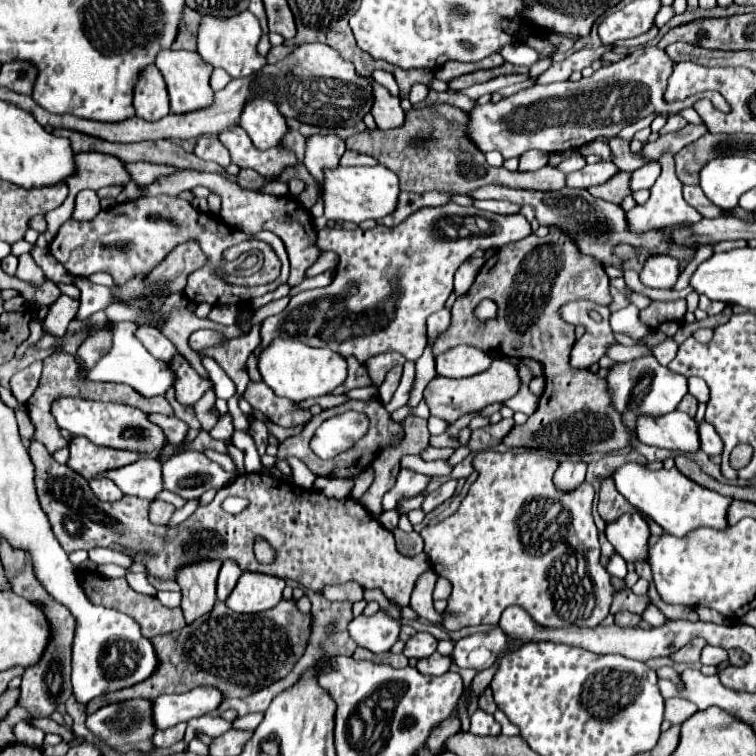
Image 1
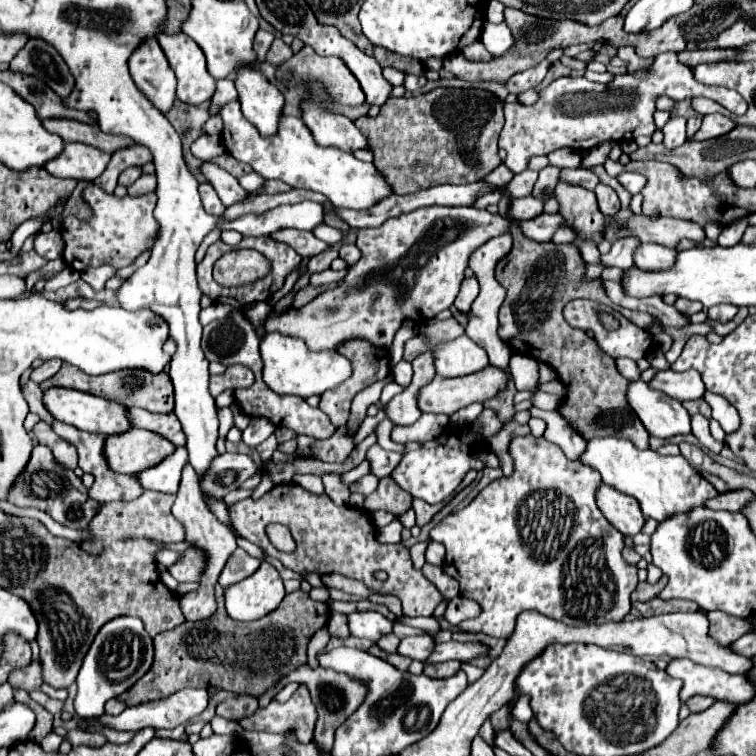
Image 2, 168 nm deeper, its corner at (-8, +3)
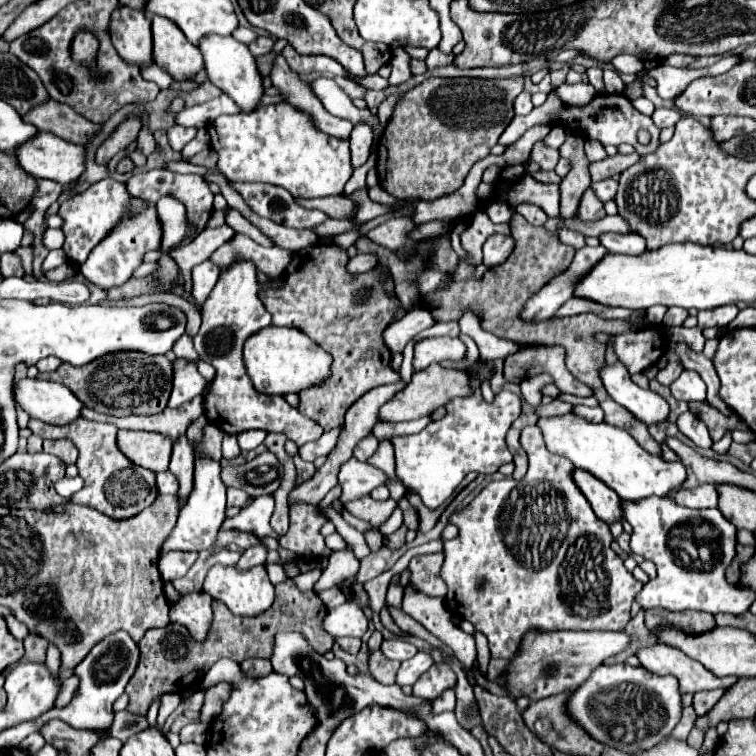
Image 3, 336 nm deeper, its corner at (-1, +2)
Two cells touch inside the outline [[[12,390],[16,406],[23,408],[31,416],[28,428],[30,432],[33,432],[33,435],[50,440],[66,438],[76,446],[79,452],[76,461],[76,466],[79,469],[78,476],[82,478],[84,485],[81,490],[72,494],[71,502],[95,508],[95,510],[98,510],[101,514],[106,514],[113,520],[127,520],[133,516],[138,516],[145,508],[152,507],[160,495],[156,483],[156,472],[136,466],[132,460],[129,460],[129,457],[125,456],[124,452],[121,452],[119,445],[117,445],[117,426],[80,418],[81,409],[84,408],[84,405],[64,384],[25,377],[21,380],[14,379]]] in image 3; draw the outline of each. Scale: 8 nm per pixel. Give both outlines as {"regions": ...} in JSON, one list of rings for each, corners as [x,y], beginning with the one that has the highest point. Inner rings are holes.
{"regions":[[[[37,378],[14,379],[13,399],[16,406],[31,416],[55,426],[78,420],[84,405],[64,384]]],[[[79,418],[66,426],[55,426],[29,420],[28,428],[33,435],[46,439],[66,438],[76,446],[79,457],[76,466],[83,482],[83,488],[72,494],[70,501],[95,508],[113,520],[127,520],[152,507],[159,494],[156,483],[156,472],[133,464],[129,457],[121,452],[117,445],[117,426]]]]}

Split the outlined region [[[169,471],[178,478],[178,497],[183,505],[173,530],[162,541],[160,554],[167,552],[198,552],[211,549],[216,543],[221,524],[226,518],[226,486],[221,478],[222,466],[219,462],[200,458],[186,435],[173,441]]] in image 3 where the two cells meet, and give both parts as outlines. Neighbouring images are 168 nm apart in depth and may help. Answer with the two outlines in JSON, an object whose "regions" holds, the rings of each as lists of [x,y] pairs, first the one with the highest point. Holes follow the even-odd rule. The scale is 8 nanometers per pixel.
{"regions":[[[[181,435],[173,441],[171,459],[169,463],[169,471],[178,478],[180,485],[178,497],[182,503],[186,503],[186,499],[190,495],[194,486],[194,469],[197,453],[190,444],[186,435]]],[[[196,457],[194,469],[194,486],[186,503],[182,505],[177,523],[162,541],[160,554],[167,552],[198,552],[211,549],[216,543],[221,524],[226,518],[226,486],[221,478],[222,466],[219,462]]]]}

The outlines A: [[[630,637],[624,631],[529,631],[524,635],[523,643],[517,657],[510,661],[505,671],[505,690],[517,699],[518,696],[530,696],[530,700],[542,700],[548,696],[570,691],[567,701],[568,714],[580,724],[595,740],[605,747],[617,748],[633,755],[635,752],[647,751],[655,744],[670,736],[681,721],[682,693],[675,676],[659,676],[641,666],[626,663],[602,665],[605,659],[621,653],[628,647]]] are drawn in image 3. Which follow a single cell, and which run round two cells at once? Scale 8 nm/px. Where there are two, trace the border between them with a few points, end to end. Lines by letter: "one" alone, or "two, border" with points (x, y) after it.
A: two, border (601, 665), (599, 664), (572, 692)

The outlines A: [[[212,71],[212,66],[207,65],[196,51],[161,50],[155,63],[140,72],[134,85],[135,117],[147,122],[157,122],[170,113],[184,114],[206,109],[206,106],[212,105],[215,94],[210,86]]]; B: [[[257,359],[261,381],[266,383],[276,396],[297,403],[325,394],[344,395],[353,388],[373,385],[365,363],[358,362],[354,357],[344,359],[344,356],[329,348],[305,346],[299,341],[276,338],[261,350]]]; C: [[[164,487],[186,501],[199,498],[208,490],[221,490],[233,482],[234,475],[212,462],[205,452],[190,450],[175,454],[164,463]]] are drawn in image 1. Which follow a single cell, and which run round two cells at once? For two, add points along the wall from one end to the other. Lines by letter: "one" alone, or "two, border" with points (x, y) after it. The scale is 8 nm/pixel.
A: two, border (155, 63), (166, 86), (169, 110), (171, 112)
B: two, border (346, 359), (346, 376), (341, 384), (331, 393)
C: one

